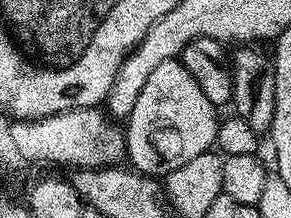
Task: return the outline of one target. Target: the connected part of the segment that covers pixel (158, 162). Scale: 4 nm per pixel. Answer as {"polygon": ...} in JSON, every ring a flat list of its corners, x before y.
{"polygon":[[179,58,163,61,162,65,154,69,154,73,147,78,146,85,142,86,142,91,138,94,133,111,126,118,127,162,132,162,129,164,142,175,166,177,172,171,186,165,186,161,198,157,198,153,213,150,217,119,217,108,212,106,206,93,202,93,202,85,198,85,198,81,190,77,190,69,186,69]]}

